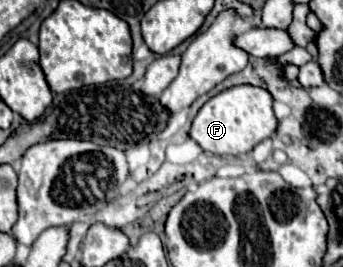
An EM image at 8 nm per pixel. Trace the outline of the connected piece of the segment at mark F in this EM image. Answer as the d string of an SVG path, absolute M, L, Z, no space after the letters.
M234 86L214 98L210 98L192 122L190 136L206 150L218 156L238 156L252 150L264 138L270 138L278 128L278 120L272 112L272 96L264 88Z

